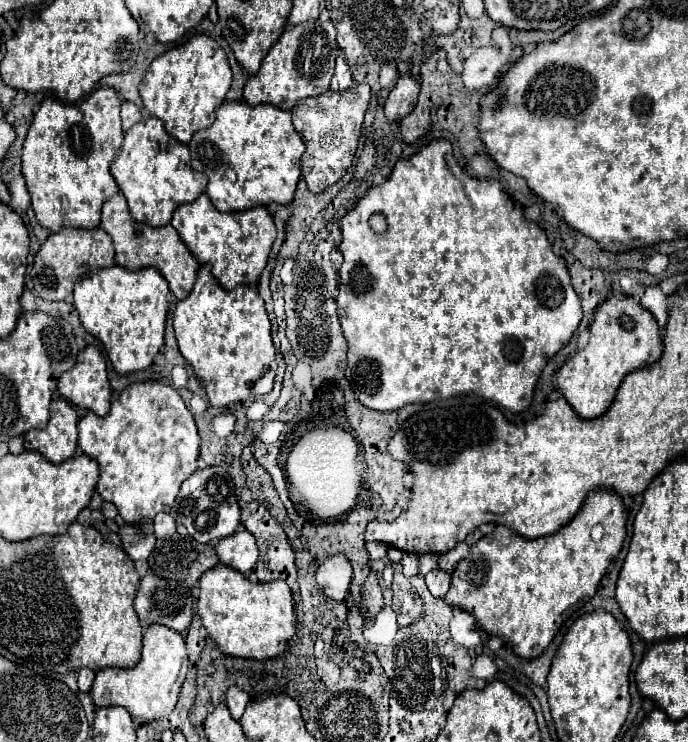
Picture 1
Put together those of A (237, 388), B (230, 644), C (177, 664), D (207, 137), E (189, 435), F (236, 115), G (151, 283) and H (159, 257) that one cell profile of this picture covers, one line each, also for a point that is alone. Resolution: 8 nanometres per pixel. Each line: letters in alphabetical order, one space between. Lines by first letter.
A
B
C
D F
E
G
H

